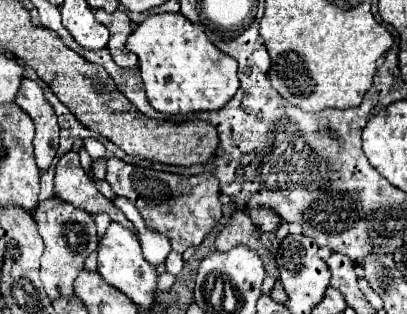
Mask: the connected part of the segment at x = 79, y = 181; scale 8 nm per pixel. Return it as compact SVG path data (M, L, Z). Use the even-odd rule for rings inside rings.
M66 152L58 160L54 176L54 194L88 214L106 212L114 222L120 222L122 226L130 228L134 236L138 236L132 222L104 194L98 192L92 178L88 178L88 174L82 170L78 162L78 152Z

